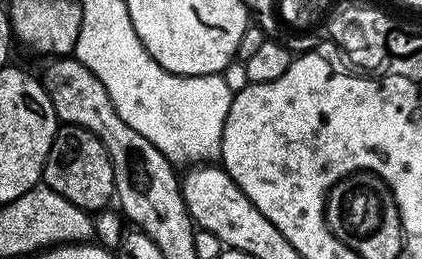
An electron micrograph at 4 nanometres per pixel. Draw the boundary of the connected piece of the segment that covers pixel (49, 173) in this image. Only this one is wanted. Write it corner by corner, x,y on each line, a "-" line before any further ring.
67,124
61,125
56,131
52,147
44,161
42,182
43,185
54,188
58,196
66,196
70,204
78,204
78,208
89,212
105,209
116,193
114,172
106,148
86,128

